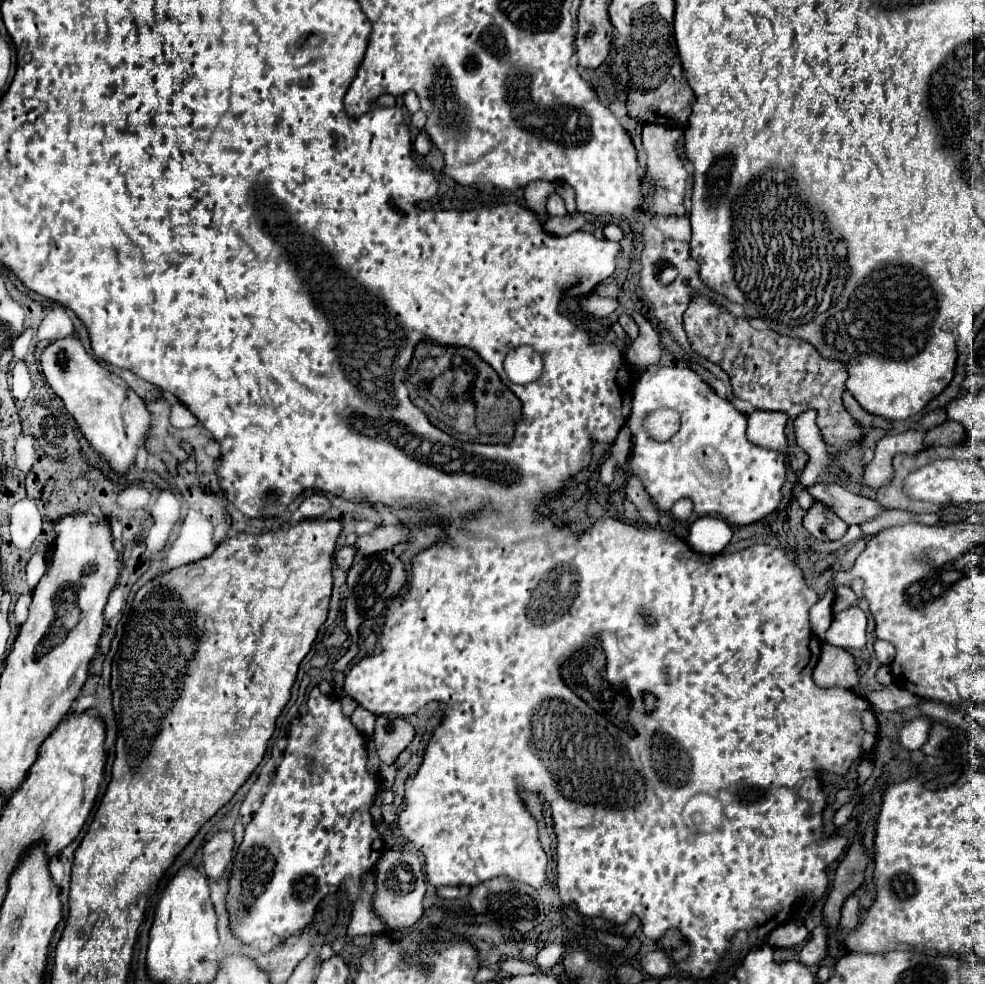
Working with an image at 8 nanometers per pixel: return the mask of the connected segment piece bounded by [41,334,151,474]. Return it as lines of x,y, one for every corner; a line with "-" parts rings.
77,334
55,340
41,352
41,370
51,390
63,400
65,408
83,430
83,436
117,474
125,474
135,462
139,442
147,440
151,414
145,402
127,386
125,380
107,372
81,344

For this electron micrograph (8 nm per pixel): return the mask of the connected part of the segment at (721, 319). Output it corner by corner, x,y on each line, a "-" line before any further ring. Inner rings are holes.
698,294
693,295
693,306
685,312
683,330
697,354
725,368
737,398
747,400
757,410
785,412
789,420
795,420
801,412
811,408
817,410
817,424
831,454
847,452
863,438
861,428
841,402
847,380
845,366
821,358
809,342
781,336
773,330
755,330
747,318
733,318
723,306
-
721,330
725,330
725,334
721,334

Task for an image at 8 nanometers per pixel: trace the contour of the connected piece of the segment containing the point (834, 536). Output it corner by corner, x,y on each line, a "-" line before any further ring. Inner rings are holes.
817,502
811,510
807,510
803,526
819,540
819,542
833,542
843,538
847,532
847,524
833,514
825,504

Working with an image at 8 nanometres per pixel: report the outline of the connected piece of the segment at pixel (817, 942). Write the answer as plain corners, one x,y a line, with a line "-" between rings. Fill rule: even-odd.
823,922
811,932
811,938
799,952
799,960
805,966
813,966
813,964
821,964
825,956
827,956
827,924

